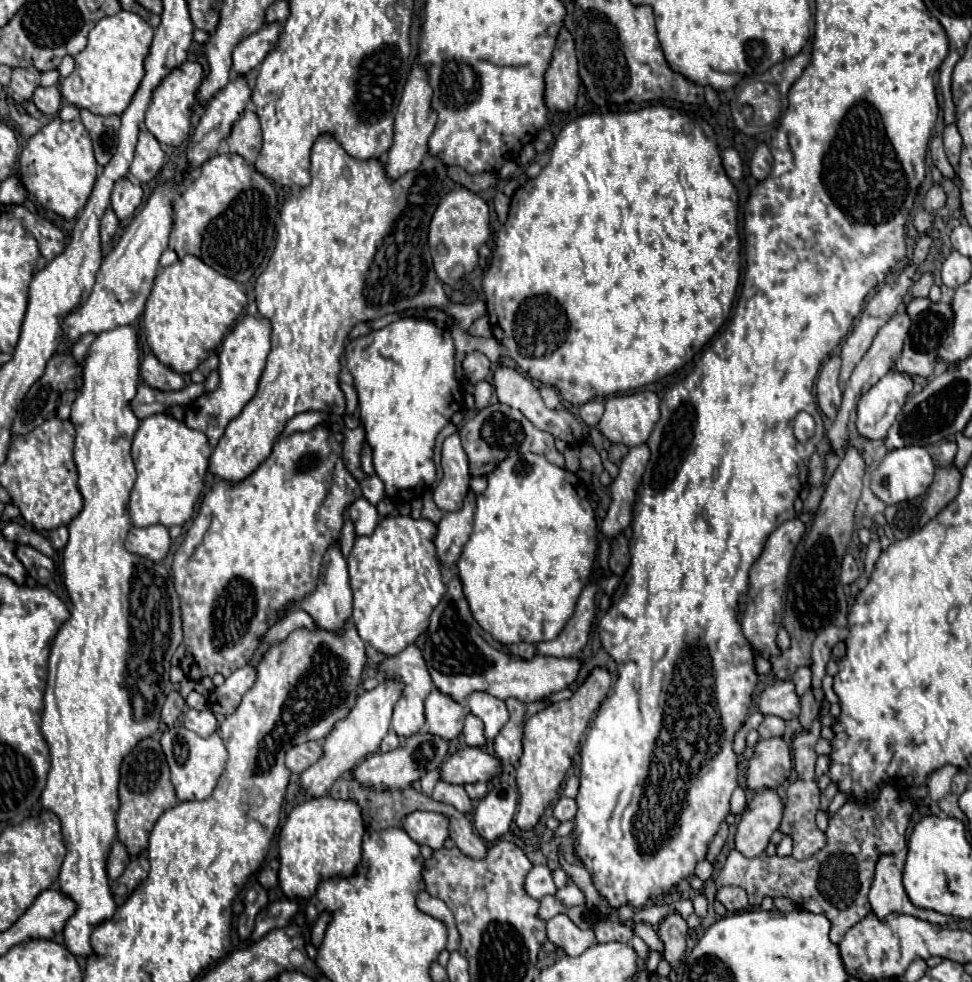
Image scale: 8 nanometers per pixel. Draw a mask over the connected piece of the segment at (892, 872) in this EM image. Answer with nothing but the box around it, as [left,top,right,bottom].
[869,854,955,924]

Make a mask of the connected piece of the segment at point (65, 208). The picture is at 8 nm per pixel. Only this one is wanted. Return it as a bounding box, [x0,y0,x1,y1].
[19,120,97,220]

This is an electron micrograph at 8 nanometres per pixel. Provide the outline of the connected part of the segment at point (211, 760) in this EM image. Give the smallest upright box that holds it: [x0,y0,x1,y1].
[161,726,227,800]

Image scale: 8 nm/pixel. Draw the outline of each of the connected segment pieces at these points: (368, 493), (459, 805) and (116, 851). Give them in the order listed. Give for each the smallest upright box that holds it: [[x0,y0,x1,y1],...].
[[359,474,386,505],[431,780,473,814],[107,840,129,880]]

